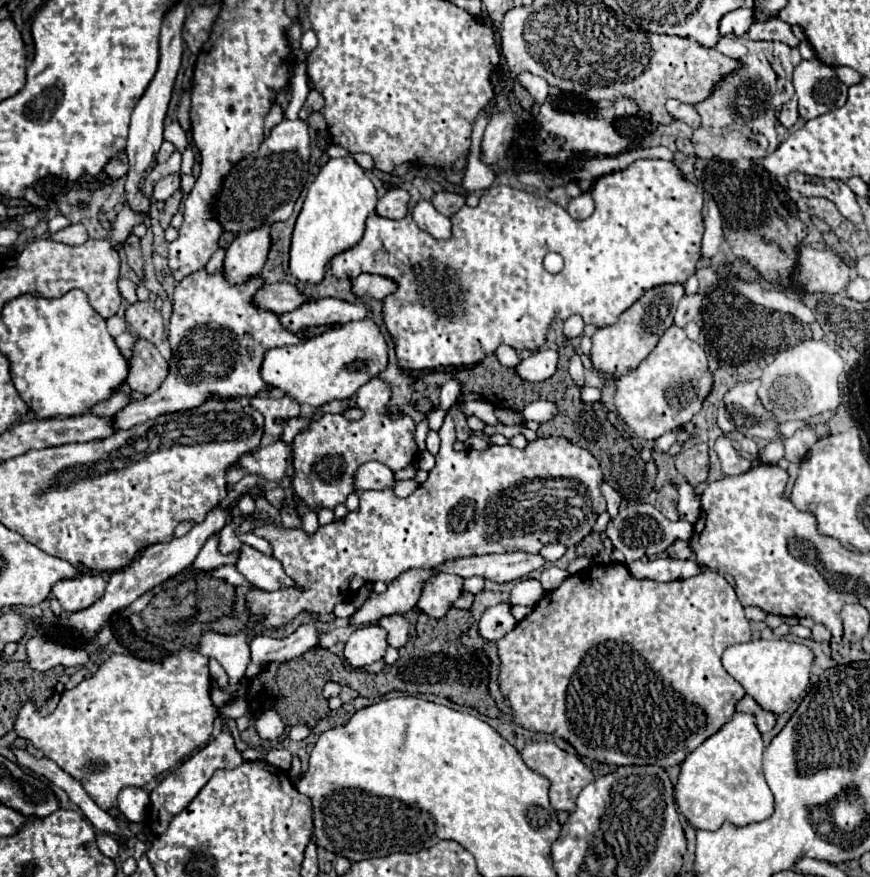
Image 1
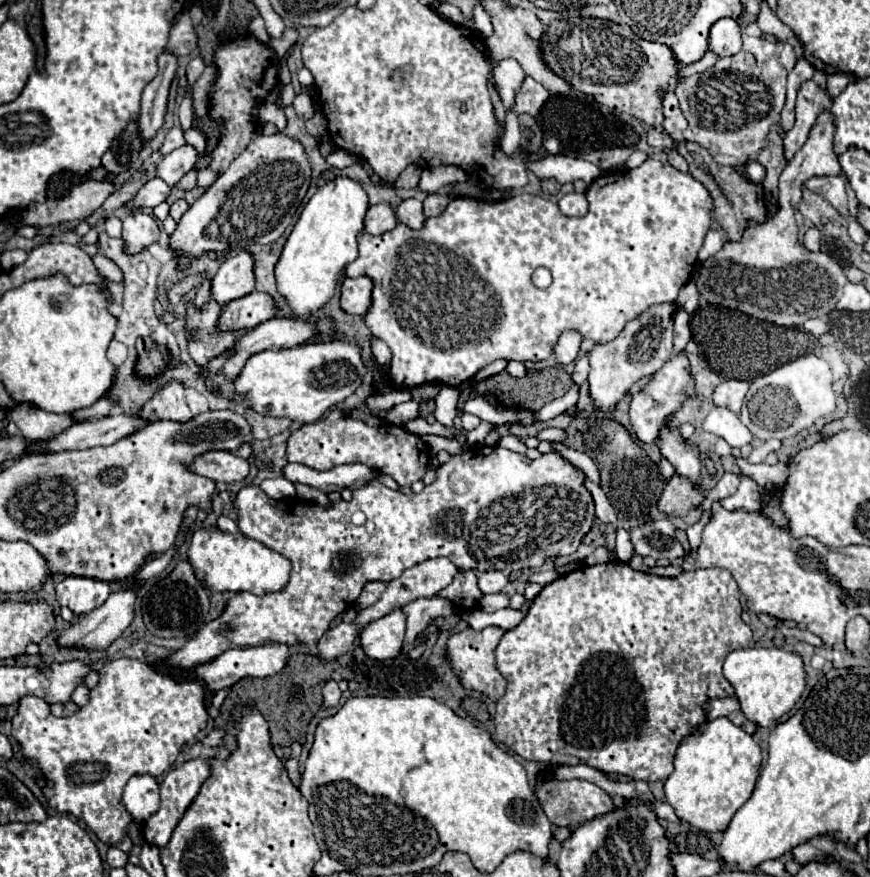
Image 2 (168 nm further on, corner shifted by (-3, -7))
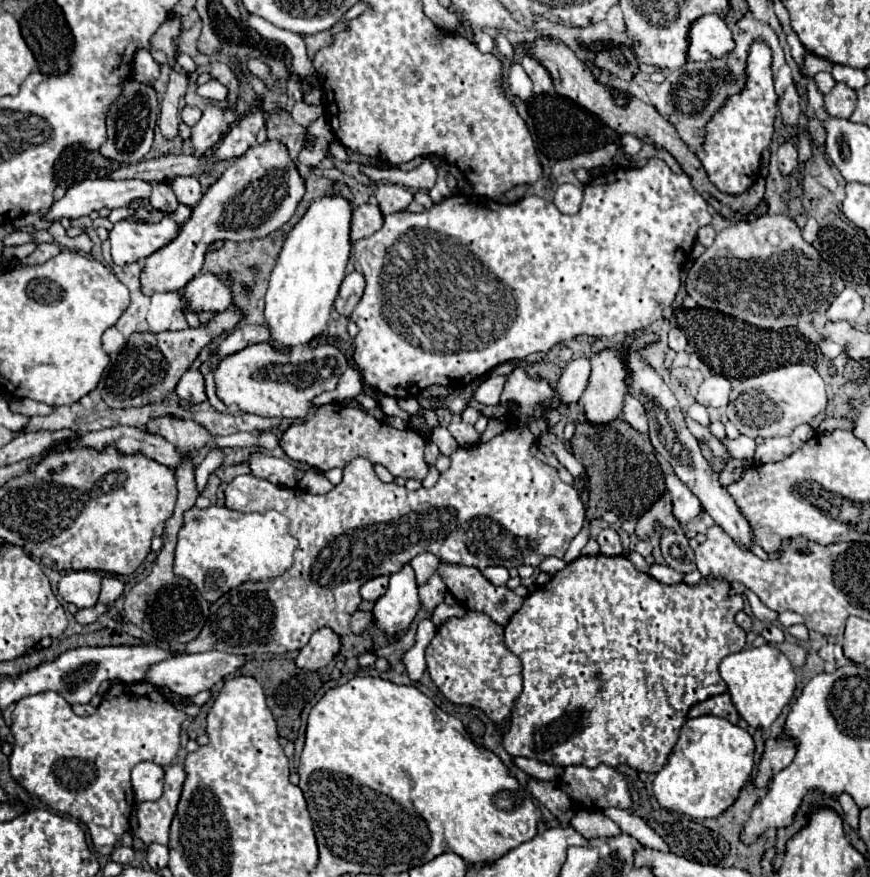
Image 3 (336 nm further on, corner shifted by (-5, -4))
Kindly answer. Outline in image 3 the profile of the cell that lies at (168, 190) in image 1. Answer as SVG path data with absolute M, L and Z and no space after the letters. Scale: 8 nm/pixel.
M93 178L93 180L83 180L75 186L71 186L67 190L67 194L55 202L49 210L49 214L45 218L51 218L51 220L57 220L57 218L69 218L69 220L75 220L75 218L81 218L81 216L87 216L95 210L101 210L101 208L109 208L109 210L115 210L115 208L123 208L123 206L131 206L133 200L139 200L143 206L149 206L149 198L151 198L151 184L149 182L143 182L143 180L107 180L107 178Z

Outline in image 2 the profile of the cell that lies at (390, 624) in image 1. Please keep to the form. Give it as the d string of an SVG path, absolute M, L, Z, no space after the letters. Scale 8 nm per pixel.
M433 595L433 597L421 597L403 607L407 617L407 633L405 633L405 645L415 643L419 633L423 633L437 617L449 617L453 615L451 601Z

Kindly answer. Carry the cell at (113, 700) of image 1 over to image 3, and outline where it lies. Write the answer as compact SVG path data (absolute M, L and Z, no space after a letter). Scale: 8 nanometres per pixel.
M119 682L111 686L101 700L97 712L85 718L69 716L67 702L59 694L41 692L35 696L27 696L21 698L13 710L11 732L15 736L15 746L11 754L11 774L23 788L27 788L49 808L85 822L95 850L99 854L111 854L121 836L129 830L129 816L133 808L129 774L133 766L143 760L151 760L161 768L169 766L171 760L177 756L181 724L185 722L185 718L187 714L177 704L167 700L159 692L159 688L149 682Z

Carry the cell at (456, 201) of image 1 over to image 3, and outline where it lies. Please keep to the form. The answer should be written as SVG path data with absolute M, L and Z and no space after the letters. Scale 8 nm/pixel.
M415 192L415 198L413 198L411 206L409 206L409 212L425 212L431 206L433 206L433 200L431 200L431 196L427 192Z

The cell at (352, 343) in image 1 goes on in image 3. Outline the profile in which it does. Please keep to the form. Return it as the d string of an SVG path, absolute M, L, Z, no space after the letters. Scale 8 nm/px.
M261 342L221 360L219 368L215 370L217 396L227 406L235 404L239 410L257 416L303 420L313 408L315 396L337 388L337 382L347 370L349 362L339 348L329 344L315 348L303 344L289 348L289 352L283 350L285 348L275 348L269 342Z

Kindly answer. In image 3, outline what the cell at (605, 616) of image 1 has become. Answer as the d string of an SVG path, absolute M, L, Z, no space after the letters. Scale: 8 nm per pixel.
M579 556L575 562L567 564L563 570L559 570L545 586L539 586L531 596L525 598L525 604L519 612L515 612L507 626L505 626L505 646L521 660L523 664L523 692L517 696L513 710L509 714L507 724L503 726L503 746L513 756L525 756L543 760L549 764L559 766L587 766L595 768L599 764L607 766L619 766L627 764L629 768L645 774L657 774L669 760L669 754L677 742L677 732L687 720L687 712L691 706L695 706L699 700L705 700L707 696L723 694L727 690L727 684L719 676L719 664L725 656L743 650L747 632L735 622L735 614L743 610L743 596L731 594L731 584L721 578L701 578L697 586L689 586L685 582L679 584L663 584L655 580L653 576L639 572L633 562L625 556Z

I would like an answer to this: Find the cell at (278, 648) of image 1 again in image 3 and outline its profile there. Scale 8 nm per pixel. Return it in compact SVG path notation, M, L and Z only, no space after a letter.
M209 650L201 654L185 654L185 656L175 656L165 662L159 662L157 666L151 666L151 670L145 676L145 682L153 682L157 688L169 688L177 696L195 696L197 692L211 690L219 680L223 680L229 674L235 674L239 668L247 664L245 656L235 656L219 650Z

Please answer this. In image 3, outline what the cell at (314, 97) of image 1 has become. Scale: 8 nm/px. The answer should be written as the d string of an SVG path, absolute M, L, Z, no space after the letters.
M299 100L299 102L295 102L295 106L291 110L291 116L297 124L309 126L313 120L323 116L323 106L313 106L313 104L307 104L307 102Z

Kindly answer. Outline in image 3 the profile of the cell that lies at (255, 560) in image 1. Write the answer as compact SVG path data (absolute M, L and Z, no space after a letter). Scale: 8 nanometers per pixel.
M209 506L205 510L191 508L185 512L185 524L179 530L175 572L189 578L209 602L243 582L271 582L283 576L293 564L297 540L285 526L285 518L277 512L241 514L221 506Z

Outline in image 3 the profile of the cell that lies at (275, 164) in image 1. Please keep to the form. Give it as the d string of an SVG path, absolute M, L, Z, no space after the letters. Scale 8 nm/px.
M265 140L263 144L257 144L249 148L241 158L235 160L233 166L229 166L217 182L213 182L203 198L193 206L191 218L179 226L177 236L153 252L151 256L145 258L143 262L143 276L141 276L141 288L145 294L155 294L155 292L175 292L183 288L201 268L205 260L207 246L211 246L217 240L233 240L233 242L245 242L245 240L261 240L269 236L271 232L279 230L283 224L291 220L291 216L297 210L297 204L301 202L305 194L305 180L297 170L297 162L289 156L289 150L283 142L279 140Z

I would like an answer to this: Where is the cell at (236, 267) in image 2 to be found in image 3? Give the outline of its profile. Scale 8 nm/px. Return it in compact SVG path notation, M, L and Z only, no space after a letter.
M201 274L185 286L185 304L193 312L209 310L221 312L233 304L233 290L229 278L215 274Z

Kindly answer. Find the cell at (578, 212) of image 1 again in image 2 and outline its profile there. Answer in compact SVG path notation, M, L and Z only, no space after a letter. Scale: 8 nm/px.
M567 193L559 199L559 209L563 215L581 217L587 213L587 199L583 193Z

